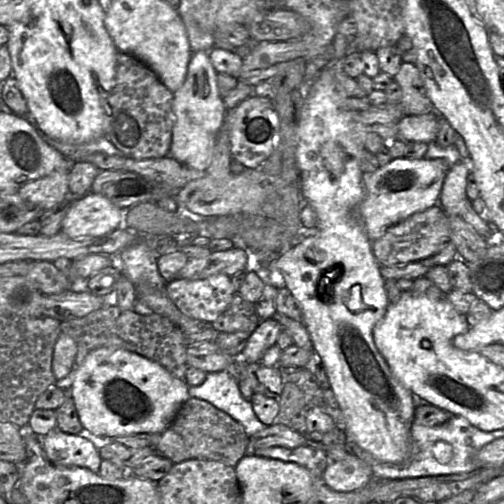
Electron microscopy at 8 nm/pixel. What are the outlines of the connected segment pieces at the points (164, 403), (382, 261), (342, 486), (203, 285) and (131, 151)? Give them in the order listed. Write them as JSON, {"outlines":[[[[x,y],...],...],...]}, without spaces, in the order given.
{"outlines":[[[[101,347],[90,351],[72,373],[70,396],[80,422],[90,438],[161,433],[170,427],[182,405],[190,398],[189,385],[184,380],[173,376],[159,363],[121,348]]],[[[438,203],[389,227],[383,236],[372,241],[372,251],[380,266],[421,261],[438,252],[450,240],[449,233],[448,215]]],[[[350,454],[343,460],[330,462],[322,475],[322,482],[332,490],[348,492],[365,486],[372,477],[370,465]]],[[[224,274],[198,280],[176,278],[166,284],[166,293],[184,315],[208,324],[226,310],[237,294],[231,278]]],[[[118,52],[116,54],[116,63],[115,85],[110,91],[107,91],[110,116],[105,137],[128,158],[140,160],[168,156],[174,124],[173,93],[163,85],[153,70],[135,57]]]]}

